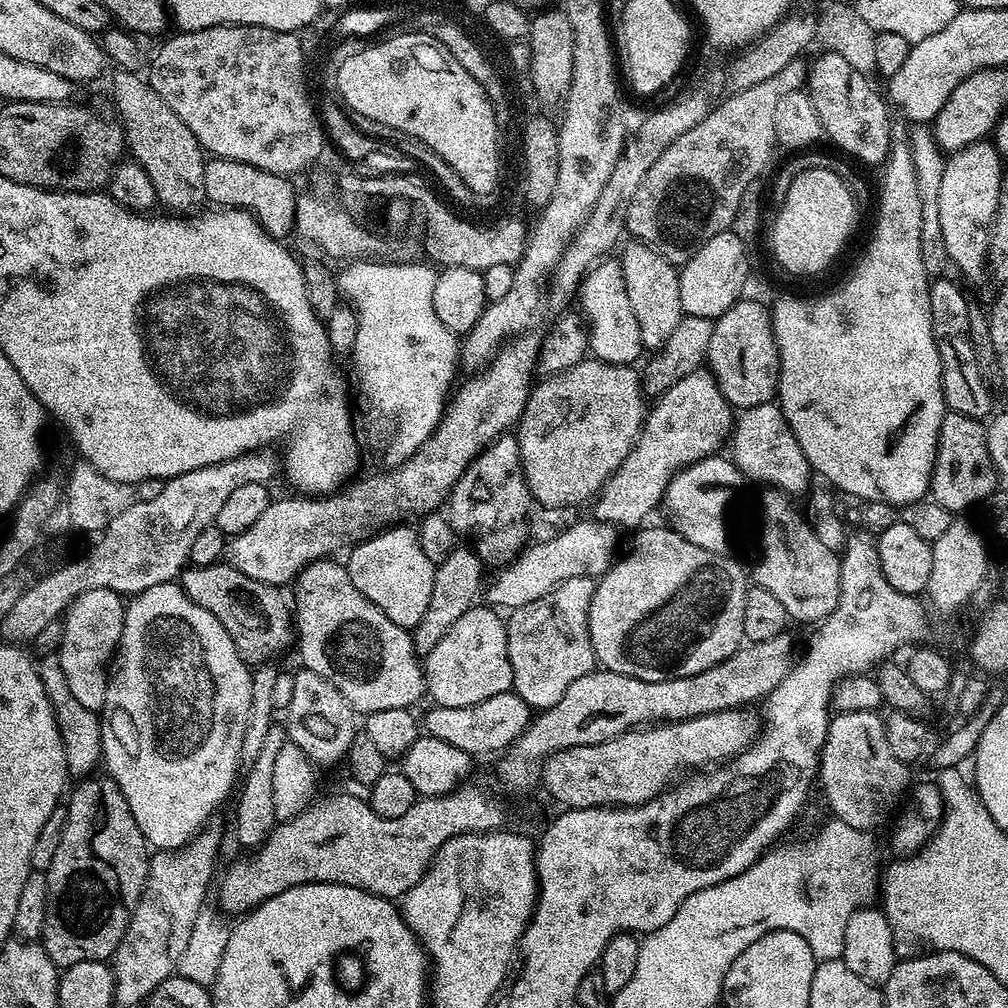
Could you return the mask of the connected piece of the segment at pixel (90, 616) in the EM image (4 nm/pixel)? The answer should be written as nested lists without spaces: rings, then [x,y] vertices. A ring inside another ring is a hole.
[[[99,588],[77,596],[62,617],[64,633],[58,649],[62,674],[66,674],[74,698],[91,712],[99,713],[106,702],[110,661],[115,657],[122,638],[125,607],[121,593]]]

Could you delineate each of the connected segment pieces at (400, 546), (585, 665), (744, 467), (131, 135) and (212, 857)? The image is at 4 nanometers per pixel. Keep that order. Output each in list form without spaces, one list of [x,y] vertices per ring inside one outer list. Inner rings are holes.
[[[393,526],[377,532],[355,545],[346,559],[346,567],[350,574],[350,582],[358,586],[358,590],[390,622],[412,630],[420,623],[422,614],[426,613],[429,605],[430,594],[434,588],[435,572],[437,565],[422,554],[422,546],[417,529],[412,526]]]
[[[593,577],[566,578],[550,594],[515,609],[507,617],[511,691],[517,692],[529,708],[543,710],[554,706],[573,682],[597,667],[588,629],[593,587]]]
[[[773,402],[743,409],[735,421],[734,431],[730,437],[730,448],[731,444],[730,459],[736,465],[736,469],[749,481],[757,480],[760,486],[779,488],[785,494],[809,491],[808,479],[813,479],[814,476],[812,467],[808,465],[806,454],[802,454],[802,446],[798,446],[798,438],[794,438],[794,430],[790,430],[779,403]]]
[[[116,70],[112,76],[112,100],[116,103],[115,115],[124,129],[127,151],[131,159],[146,170],[146,178],[154,182],[157,201],[176,214],[188,214],[195,204],[205,203],[202,174],[206,153],[198,138],[190,134],[190,126],[162,102],[152,85],[143,75],[135,76],[132,70]]]
[[[205,827],[203,832],[181,848],[157,851],[149,859],[148,877],[140,900],[132,911],[126,934],[110,961],[117,1005],[143,1005],[149,994],[177,971],[195,919],[205,907],[208,883],[212,880],[212,871],[220,856],[221,829],[212,827]]]

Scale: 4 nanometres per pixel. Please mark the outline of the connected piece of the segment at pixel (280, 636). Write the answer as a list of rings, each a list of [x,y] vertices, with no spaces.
[[[227,562],[185,567],[178,583],[195,604],[202,606],[202,610],[210,610],[210,614],[222,622],[245,664],[267,664],[275,661],[275,656],[286,651],[291,644],[293,647],[294,616],[279,587],[254,582],[254,578],[246,578],[242,570],[234,570],[234,566]]]

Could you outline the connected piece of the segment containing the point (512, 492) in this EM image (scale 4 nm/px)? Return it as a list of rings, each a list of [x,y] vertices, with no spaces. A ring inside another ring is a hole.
[[[512,434],[498,437],[473,458],[446,501],[446,515],[457,537],[473,536],[475,551],[492,570],[515,560],[529,543],[527,516],[531,508],[534,501],[524,477],[520,447]]]

